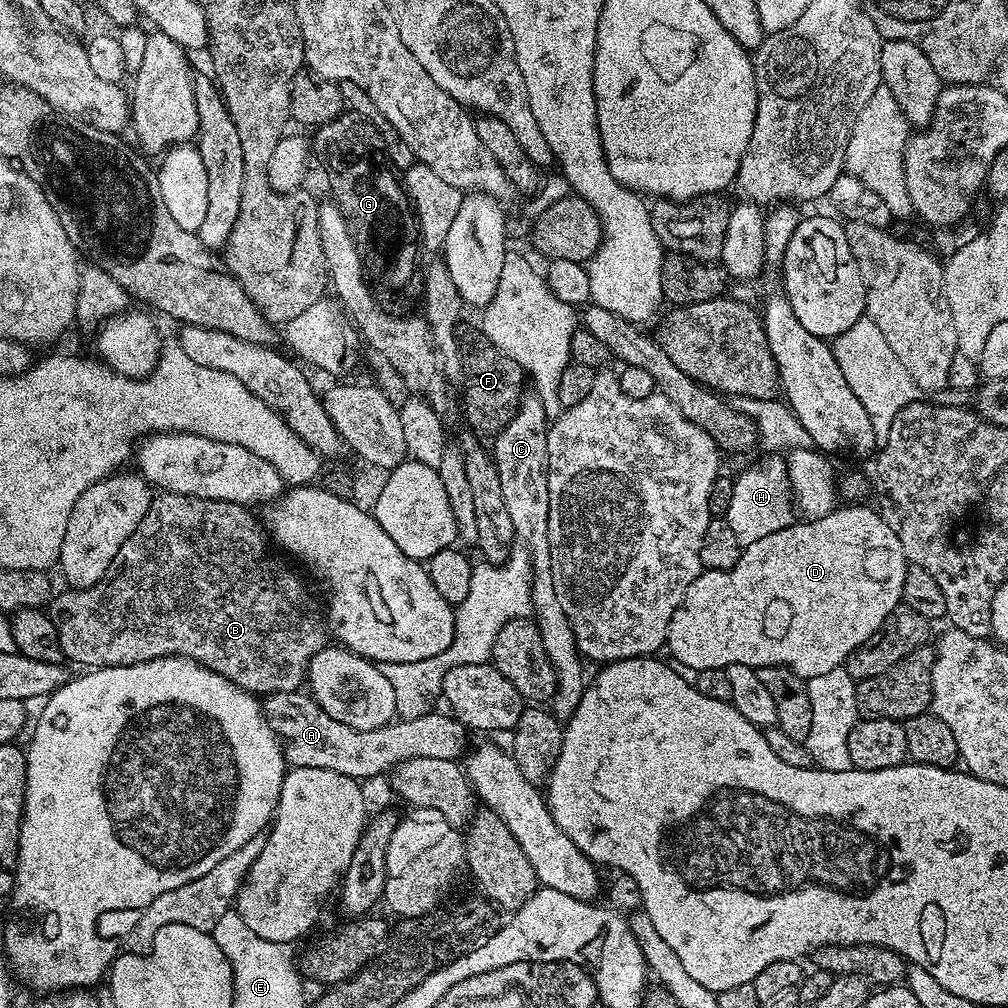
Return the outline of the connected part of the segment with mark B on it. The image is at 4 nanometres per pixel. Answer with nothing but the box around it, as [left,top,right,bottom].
[50,491,330,694]

